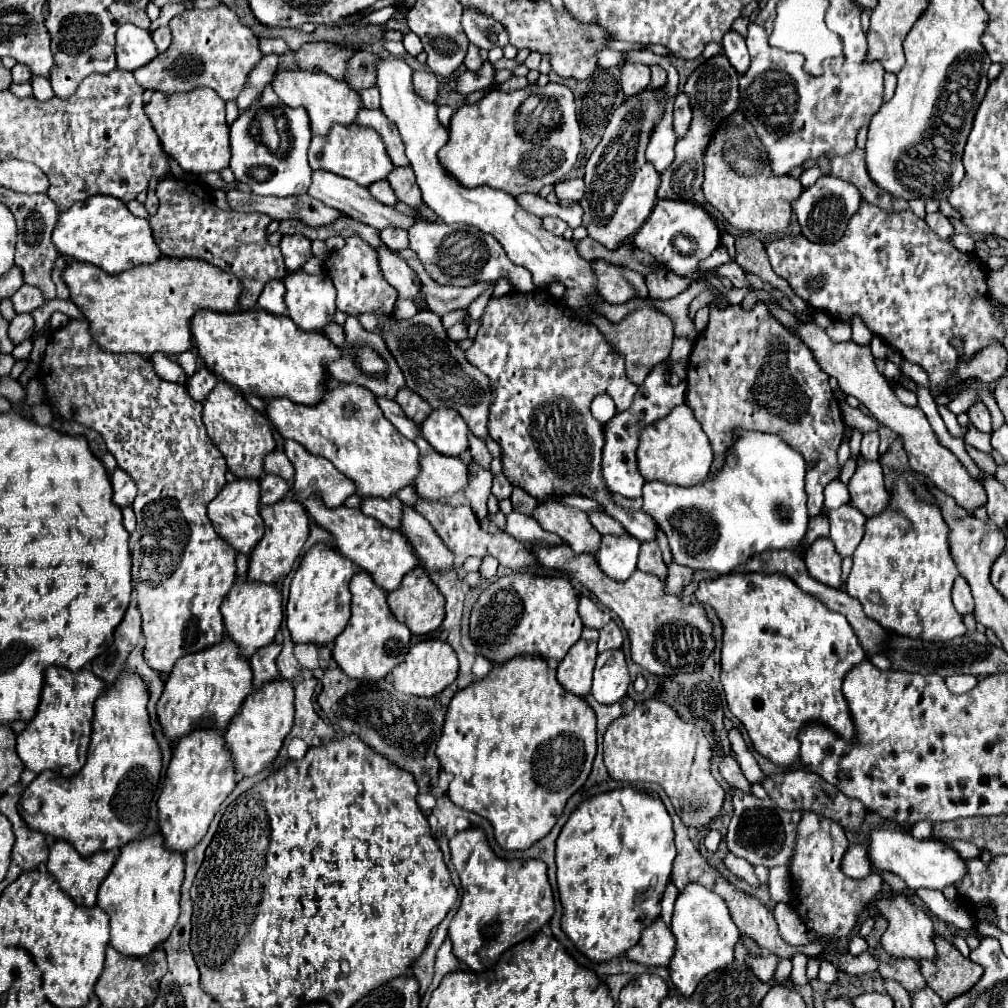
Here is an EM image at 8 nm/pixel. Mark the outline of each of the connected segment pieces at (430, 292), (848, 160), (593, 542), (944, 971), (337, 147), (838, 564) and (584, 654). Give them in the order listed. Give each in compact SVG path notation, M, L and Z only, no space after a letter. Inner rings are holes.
M410 249L394 251L394 255L408 261L408 265L418 273L418 279L422 283L422 291L424 291L424 297L426 297L426 309L434 311L440 317L450 313L450 311L470 307L488 287L496 285L496 281L488 281L488 283L476 283L476 285L470 285L470 287L464 287L464 289L460 289L460 287L442 287L442 285L436 285L430 277L424 275L424 267L420 265L414 251L410 251Z
M854 149L850 155L844 157L832 157L832 175L850 181L858 187L858 191L862 193L864 201L870 201L872 205L892 213L892 211L906 211L910 209L910 205L902 199L890 199L890 195L886 195L886 191L878 191L878 187L874 187L874 183L870 183L870 177L866 175L866 167L864 167L864 151Z
M556 501L540 503L538 511L532 515L544 531L562 535L574 553L596 555L600 549L602 535L592 525L586 511L576 507L566 507Z
M936 935L936 961L920 963L920 971L928 987L944 1001L950 1003L958 995L964 995L982 979L982 967L962 957L960 951Z
M356 123L334 127L334 131L330 131L330 135L326 135L326 139L322 139L320 135L314 135L310 149L308 149L308 161L310 161L312 169L330 171L334 175L356 181L362 187L370 187L372 183L386 179L388 173L394 169L394 163L392 163L380 135L374 129L360 127Z
M828 537L816 539L806 551L806 567L810 575L834 589L842 589L842 557L836 553Z
M580 639L570 649L570 655L566 655L566 659L562 659L558 665L560 685L574 695L580 697L588 695L592 687L592 671L594 671L596 657L598 657L596 643Z

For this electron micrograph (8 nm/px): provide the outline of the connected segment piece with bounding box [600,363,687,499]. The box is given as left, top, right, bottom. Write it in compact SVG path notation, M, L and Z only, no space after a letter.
M658 363L648 375L646 381L638 387L634 401L630 405L630 409L616 413L612 417L612 421L606 423L604 427L604 449L602 449L602 479L608 487L608 491L612 493L620 493L622 497L628 499L636 499L642 495L642 485L646 483L642 479L642 475L636 469L636 449L640 445L640 433L656 423L658 419L666 417L666 413L678 405L682 405L686 398L686 384L678 386L666 385L666 377L670 373L670 365L668 363Z

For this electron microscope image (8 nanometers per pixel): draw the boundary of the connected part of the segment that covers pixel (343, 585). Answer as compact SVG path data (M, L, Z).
M326 543L312 545L290 585L290 599L286 605L288 611L288 629L294 643L314 643L314 645L330 645L344 631L350 619L350 591L348 583L356 567L350 559L336 553L336 549Z

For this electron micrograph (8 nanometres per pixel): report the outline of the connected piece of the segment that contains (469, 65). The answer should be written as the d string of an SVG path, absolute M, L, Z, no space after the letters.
M474 45L468 47L468 53L466 53L466 59L464 59L464 65L466 65L466 69L472 69L472 71L476 71L476 69L482 65L482 59L480 59L480 53L478 53L478 47L474 47Z

